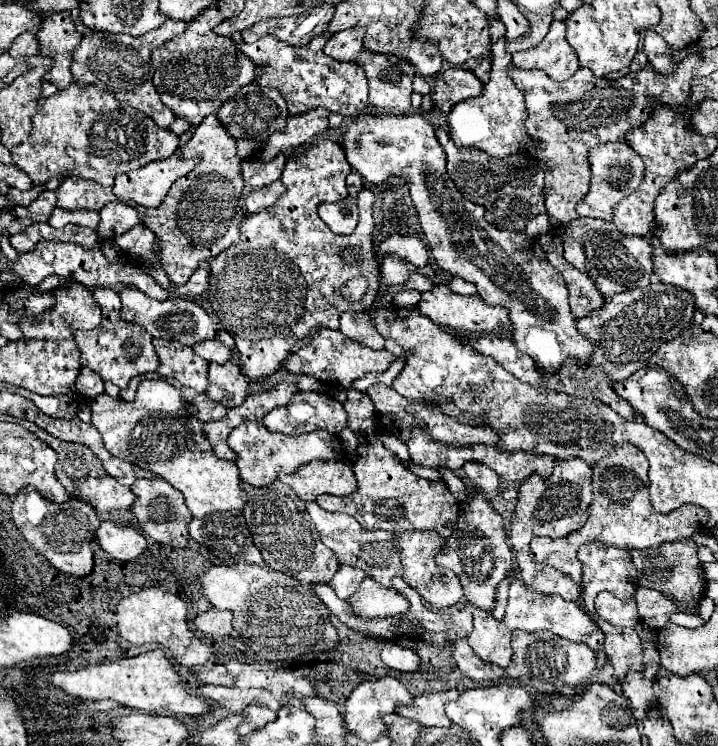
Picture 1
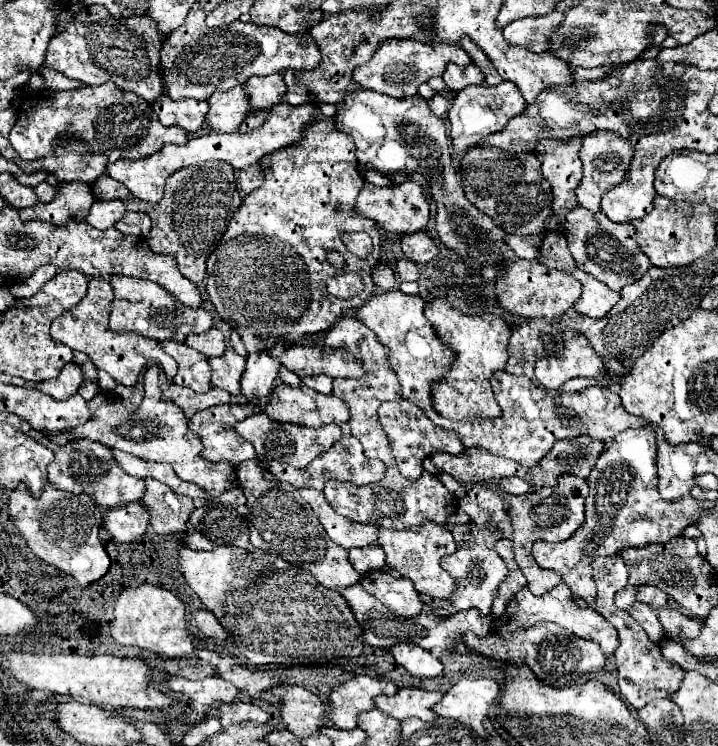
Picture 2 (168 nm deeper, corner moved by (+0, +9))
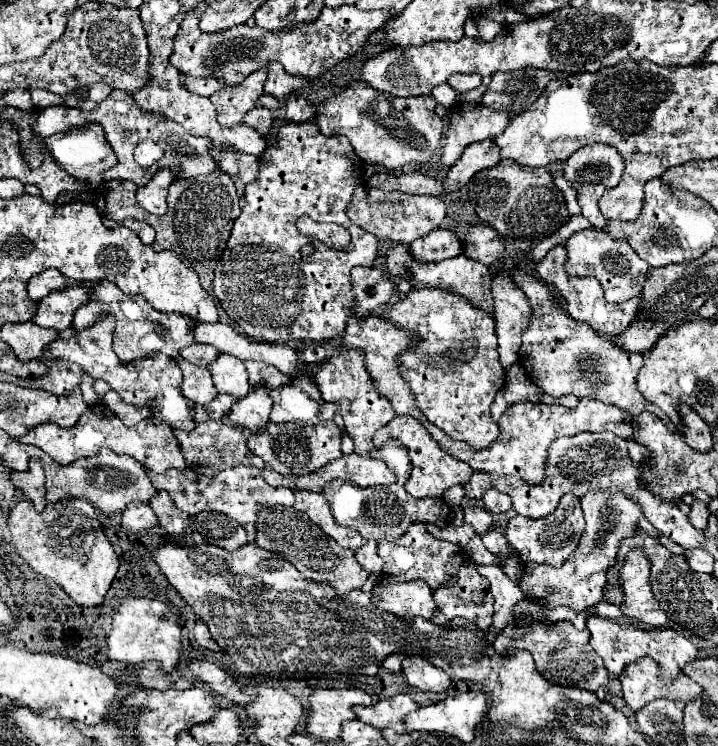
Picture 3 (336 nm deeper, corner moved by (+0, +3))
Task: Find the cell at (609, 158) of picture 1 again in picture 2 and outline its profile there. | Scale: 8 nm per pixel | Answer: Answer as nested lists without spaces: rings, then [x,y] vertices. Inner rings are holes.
[[[598,130],[594,134],[584,136],[582,138],[582,150],[580,150],[580,160],[584,164],[584,176],[582,176],[582,184],[576,188],[578,204],[592,210],[592,212],[598,212],[602,196],[608,190],[616,188],[620,182],[624,182],[626,172],[628,172],[630,162],[632,162],[632,152],[634,152],[632,144],[618,134]]]

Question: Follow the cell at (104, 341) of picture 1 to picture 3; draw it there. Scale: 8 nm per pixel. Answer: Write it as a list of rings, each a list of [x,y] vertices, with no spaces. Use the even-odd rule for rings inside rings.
[[[106,316],[104,320],[100,320],[100,324],[88,328],[86,332],[78,332],[76,336],[64,340],[54,340],[48,350],[54,358],[58,360],[66,360],[66,362],[74,362],[78,364],[88,376],[92,378],[100,378],[104,382],[110,384],[110,388],[126,402],[126,404],[134,404],[134,406],[148,406],[152,410],[150,414],[150,422],[160,424],[166,422],[170,428],[178,428],[178,430],[186,430],[192,432],[194,430],[194,402],[186,400],[182,396],[180,384],[182,384],[182,372],[176,364],[176,360],[160,354],[160,356],[152,356],[148,360],[136,360],[136,364],[120,364],[118,356],[113,350],[113,331],[115,328],[115,318]]]

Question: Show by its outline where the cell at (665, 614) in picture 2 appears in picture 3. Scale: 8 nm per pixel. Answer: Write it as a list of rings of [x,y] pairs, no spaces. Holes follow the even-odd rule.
[[[592,616],[588,618],[588,630],[592,634],[592,648],[604,658],[604,664],[608,668],[610,674],[620,676],[624,672],[624,668],[644,656],[650,656],[652,660],[658,662],[660,666],[660,678],[670,684],[674,678],[678,678],[678,674],[682,672],[682,668],[696,660],[696,646],[684,638],[680,632],[676,630],[668,630],[668,628],[660,628],[660,630],[638,630],[632,624],[618,624],[614,620],[606,620],[600,616]]]

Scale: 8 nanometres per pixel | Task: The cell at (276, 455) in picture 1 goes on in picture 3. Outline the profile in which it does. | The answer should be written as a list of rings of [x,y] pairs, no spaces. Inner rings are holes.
[[[334,420],[320,422],[314,426],[298,426],[298,424],[268,424],[268,428],[262,434],[250,436],[248,448],[252,454],[260,456],[266,464],[270,464],[276,472],[286,476],[298,476],[298,474],[310,474],[322,468],[324,464],[336,460],[342,456],[340,450],[340,428]]]

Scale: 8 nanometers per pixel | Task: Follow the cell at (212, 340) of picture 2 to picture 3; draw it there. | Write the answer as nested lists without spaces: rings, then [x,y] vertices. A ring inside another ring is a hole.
[[[190,344],[180,350],[180,356],[196,366],[208,366],[208,364],[212,364],[212,360],[216,360],[218,352],[216,352],[216,348],[212,348],[208,344]]]

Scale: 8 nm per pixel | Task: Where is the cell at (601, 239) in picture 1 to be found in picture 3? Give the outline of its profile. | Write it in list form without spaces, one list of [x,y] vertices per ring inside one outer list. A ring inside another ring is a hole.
[[[582,230],[568,238],[566,252],[568,252],[566,272],[570,276],[580,276],[580,278],[594,276],[602,284],[602,290],[608,302],[620,304],[642,294],[648,264],[640,260],[640,256],[632,250],[632,246],[626,240],[612,240],[602,230]]]

